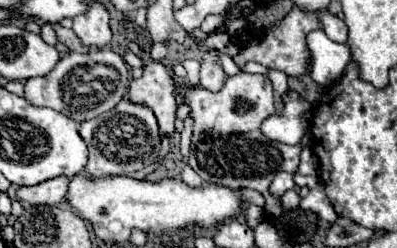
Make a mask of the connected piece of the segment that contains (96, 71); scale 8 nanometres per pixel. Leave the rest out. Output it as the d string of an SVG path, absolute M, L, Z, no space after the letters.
M93 50L87 54L69 52L47 76L25 82L25 98L35 106L47 106L71 116L77 122L83 122L115 108L123 98L123 88L127 96L129 66L123 56L113 50Z

